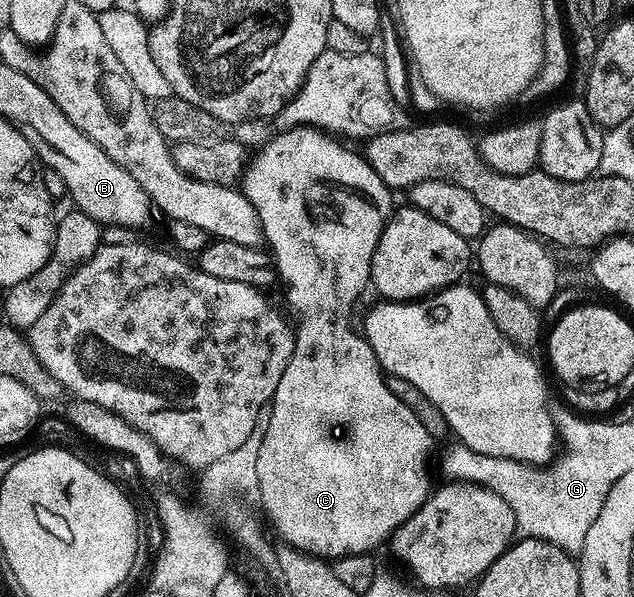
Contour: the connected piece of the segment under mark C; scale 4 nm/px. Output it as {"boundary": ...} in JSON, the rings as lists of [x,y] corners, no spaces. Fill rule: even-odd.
{"boundary":[[[292,127],[289,131],[280,131],[276,133],[276,136],[257,153],[256,156],[251,156],[250,162],[247,164],[246,170],[242,175],[242,190],[244,192],[244,197],[247,206],[254,208],[258,213],[260,218],[260,229],[262,232],[263,242],[266,244],[267,250],[274,256],[274,266],[278,272],[279,282],[285,283],[288,286],[288,301],[289,303],[298,311],[300,311],[300,324],[295,324],[294,334],[296,337],[296,344],[294,345],[294,353],[290,353],[290,361],[286,365],[286,373],[282,373],[282,381],[278,381],[278,389],[274,393],[272,398],[272,412],[270,413],[270,425],[266,428],[266,435],[262,440],[262,447],[258,452],[258,463],[257,463],[257,477],[258,477],[258,489],[261,490],[261,508],[263,514],[266,516],[267,522],[272,522],[276,526],[276,531],[278,534],[284,538],[283,542],[287,546],[294,547],[298,551],[305,551],[308,555],[315,555],[317,559],[322,559],[325,561],[335,561],[341,559],[343,555],[366,555],[375,552],[375,547],[379,543],[387,544],[393,533],[409,519],[412,514],[414,514],[418,508],[421,507],[423,503],[428,500],[430,492],[433,490],[434,482],[428,476],[428,458],[432,455],[432,446],[434,446],[434,440],[430,433],[426,433],[426,428],[422,425],[422,421],[418,421],[418,417],[414,417],[414,413],[410,413],[410,409],[406,409],[406,405],[402,405],[402,401],[398,401],[398,397],[394,397],[394,393],[390,393],[388,388],[388,381],[385,372],[380,370],[380,361],[377,359],[376,354],[372,346],[368,344],[367,339],[364,338],[363,334],[359,330],[352,331],[352,327],[348,324],[348,319],[344,316],[344,311],[348,311],[352,307],[352,302],[363,293],[364,290],[369,290],[370,280],[372,277],[372,258],[374,257],[374,249],[378,245],[378,241],[382,237],[384,232],[384,225],[388,222],[393,210],[394,204],[392,204],[392,199],[390,196],[390,189],[382,181],[382,177],[378,177],[378,173],[374,173],[374,169],[368,163],[367,158],[363,154],[360,155],[356,151],[351,151],[348,147],[343,147],[341,140],[339,138],[333,137],[331,134],[325,133],[323,130],[317,129],[315,127]]]}

